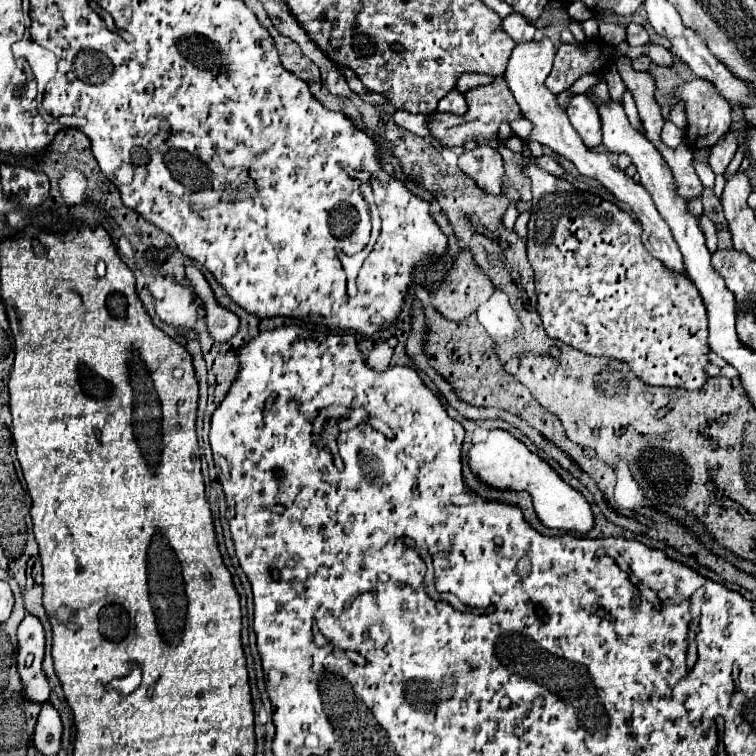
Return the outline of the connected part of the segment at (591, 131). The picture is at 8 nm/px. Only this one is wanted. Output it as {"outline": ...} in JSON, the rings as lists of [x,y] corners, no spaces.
{"outline":[[[577,94],[569,108],[567,116],[581,136],[581,140],[587,144],[587,148],[595,148],[601,144],[601,118],[599,110],[593,106],[593,102],[585,94]]]}

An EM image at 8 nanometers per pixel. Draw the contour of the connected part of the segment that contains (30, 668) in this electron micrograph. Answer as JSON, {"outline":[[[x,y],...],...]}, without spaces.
{"outline":[[[27,614],[17,630],[19,640],[19,676],[23,682],[23,692],[33,702],[49,700],[49,684],[41,670],[43,652],[45,652],[45,630],[37,616]]]}

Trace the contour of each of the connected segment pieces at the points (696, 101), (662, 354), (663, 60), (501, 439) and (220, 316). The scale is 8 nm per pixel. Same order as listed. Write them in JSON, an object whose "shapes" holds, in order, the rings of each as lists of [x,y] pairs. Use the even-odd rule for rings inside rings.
{"shapes":[[[[701,78],[689,80],[683,86],[679,86],[673,96],[677,100],[685,102],[685,110],[687,110],[687,118],[689,118],[687,146],[691,150],[695,150],[695,148],[711,148],[731,128],[731,122],[733,122],[731,120],[731,104],[707,80],[701,80]]],[[[525,146],[525,152],[521,154],[521,164],[525,174],[531,178],[531,188],[533,188],[533,212],[531,212],[531,222],[529,222],[529,234],[527,234],[527,256],[535,272],[535,292],[537,292],[537,312],[543,320],[543,326],[551,338],[559,338],[565,344],[589,354],[589,356],[609,356],[621,362],[627,362],[631,372],[637,374],[639,380],[651,384],[651,386],[671,386],[671,388],[683,388],[683,390],[699,390],[709,382],[709,374],[705,372],[705,366],[709,364],[708,321],[706,309],[702,298],[695,296],[695,286],[693,282],[679,272],[673,272],[671,268],[665,268],[655,256],[651,256],[645,246],[641,244],[641,222],[635,220],[631,214],[625,210],[617,208],[613,202],[603,200],[591,192],[575,190],[567,180],[551,176],[545,170],[539,170],[535,164],[525,164],[523,158],[531,156],[529,148]]],[[[649,46],[647,54],[649,54],[649,58],[653,60],[653,64],[667,66],[667,50],[665,50],[663,46]]],[[[495,428],[483,442],[473,444],[469,450],[469,466],[489,486],[527,490],[533,498],[533,506],[539,520],[547,528],[571,530],[579,534],[587,534],[589,530],[593,530],[593,510],[585,496],[579,490],[571,488],[545,460],[541,460],[535,452],[527,450],[527,446],[515,436],[511,436],[507,430]]],[[[195,266],[187,268],[187,280],[193,286],[201,308],[205,310],[205,326],[211,338],[215,342],[229,342],[237,334],[239,318],[215,300],[205,276]]]]}

